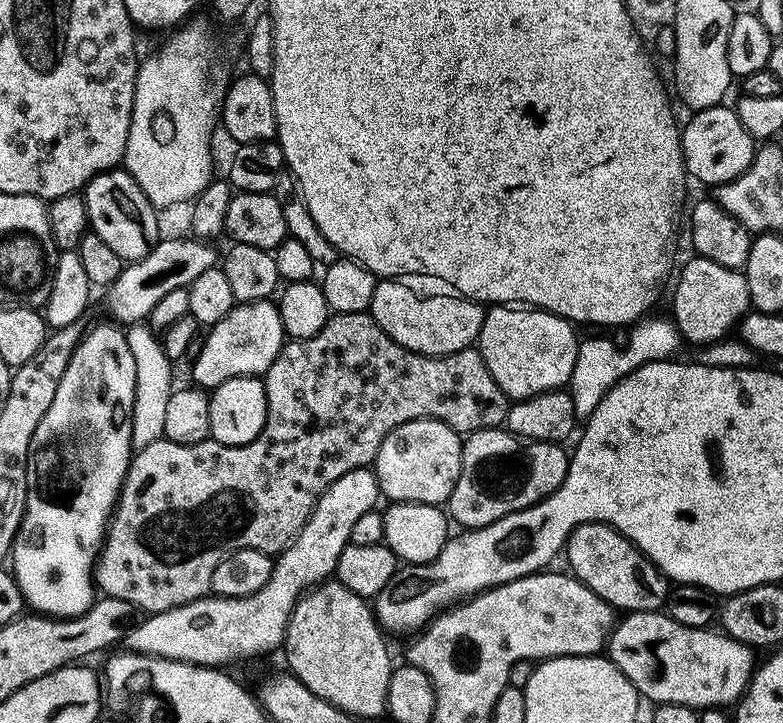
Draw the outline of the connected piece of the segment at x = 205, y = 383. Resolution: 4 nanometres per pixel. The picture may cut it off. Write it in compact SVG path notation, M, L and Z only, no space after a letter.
M268 298L237 303L232 312L213 325L207 334L208 341L192 368L191 383L201 390L221 388L226 382L243 376L267 377L270 366L274 366L280 352L286 348L282 314Z

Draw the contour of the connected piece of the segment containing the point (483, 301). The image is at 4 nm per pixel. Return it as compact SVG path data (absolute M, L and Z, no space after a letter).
M395 272L381 279L376 286L370 314L392 341L398 342L404 349L418 353L420 356L442 357L460 353L473 347L480 339L476 334L424 334L424 304L426 300L456 300L470 304L487 314L491 307L488 298L468 296L463 288L458 288L452 281L442 276L422 272Z

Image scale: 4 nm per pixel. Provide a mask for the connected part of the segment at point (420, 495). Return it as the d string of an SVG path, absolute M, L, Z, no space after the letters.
M415 420L412 424L403 424L401 428L395 428L391 432L386 442L382 442L382 450L378 450L374 465L375 483L383 495L385 492L389 496L389 501L397 504L447 505L463 470L463 450L461 433L455 432L442 422Z

